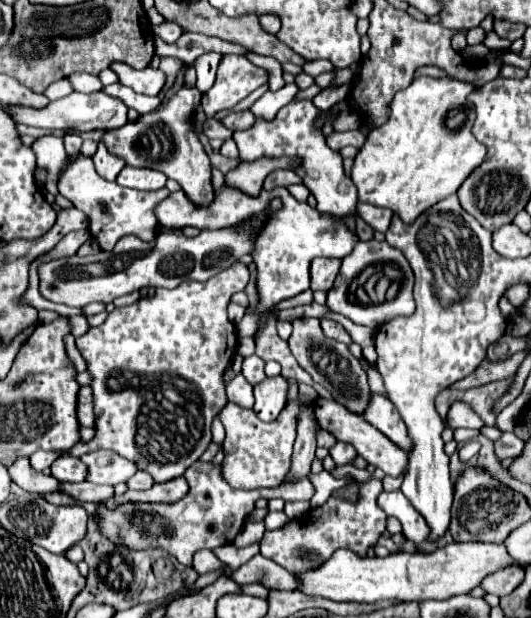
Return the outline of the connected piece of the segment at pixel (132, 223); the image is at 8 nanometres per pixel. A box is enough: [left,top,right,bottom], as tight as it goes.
[57,154,169,250]

